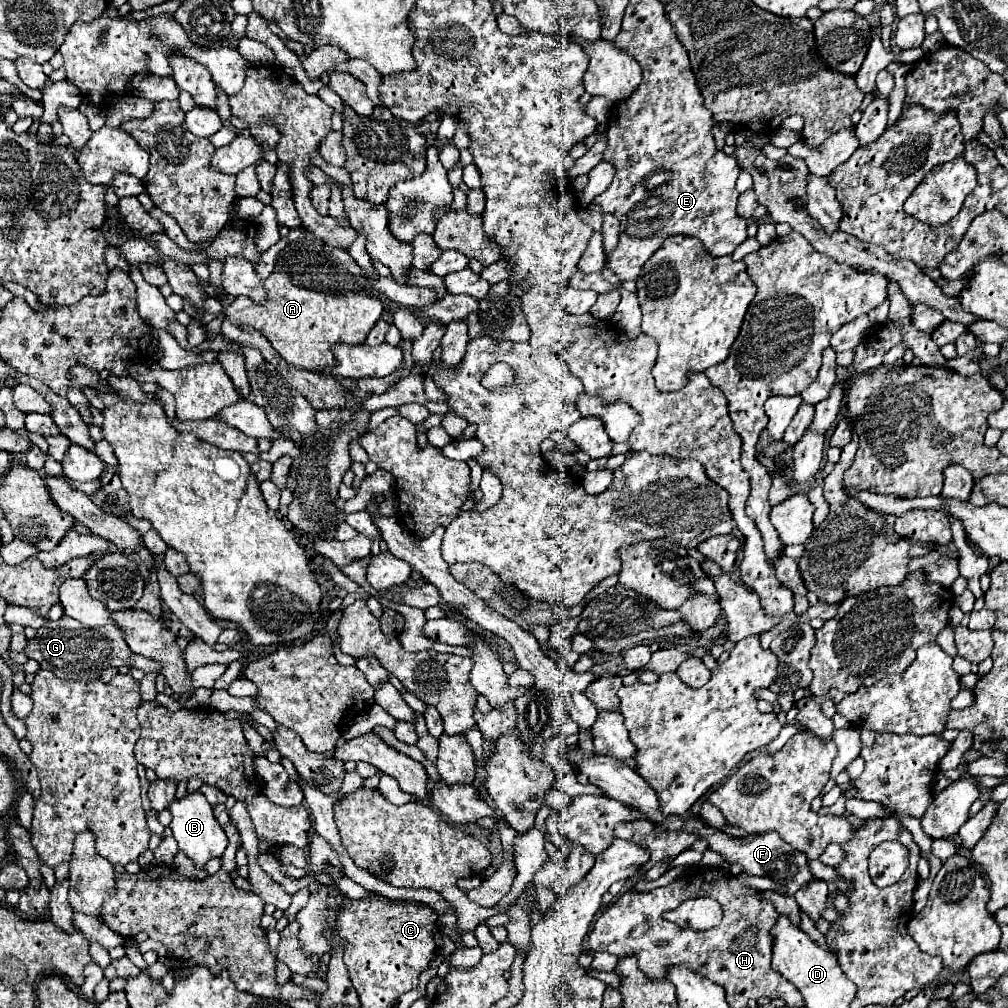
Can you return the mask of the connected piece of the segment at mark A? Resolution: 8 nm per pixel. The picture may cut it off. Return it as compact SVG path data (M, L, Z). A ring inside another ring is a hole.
M284 265L275 266L273 274L265 280L265 288L267 288L267 304L259 306L259 304L253 304L249 298L239 296L227 308L223 308L223 316L231 324L235 324L239 328L251 326L251 328L259 330L271 342L275 352L289 366L301 368L301 370L321 372L327 366L335 366L333 346L335 344L363 344L363 340L367 338L367 334L371 332L371 328L377 324L377 320L383 314L381 300L375 294L371 294L371 292L355 292L355 290L347 290L347 292L317 292L317 290L299 288L297 284L291 282L287 267Z

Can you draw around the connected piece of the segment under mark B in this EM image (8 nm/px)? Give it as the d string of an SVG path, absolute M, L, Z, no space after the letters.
M199 792L187 794L181 800L173 800L171 806L169 806L169 812L173 816L173 820L171 820L173 838L177 840L179 850L185 852L191 858L195 868L205 868L205 864L209 860L223 856L223 852L225 852L225 848L229 844L229 838L223 832L223 828L219 826L219 822L215 820L211 806L207 804L207 800Z

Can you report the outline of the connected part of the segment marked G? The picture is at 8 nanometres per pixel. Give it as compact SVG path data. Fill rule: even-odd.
M61 616L57 622L47 622L35 632L35 638L29 640L25 654L41 664L41 668L47 668L55 672L59 678L65 680L97 680L103 670L107 668L117 668L117 666L135 666L141 668L143 672L157 672L161 668L159 662L139 656L131 652L125 644L123 632L117 626L99 626L99 628L89 628L83 626L81 622Z

